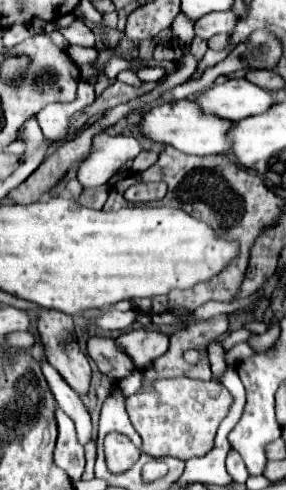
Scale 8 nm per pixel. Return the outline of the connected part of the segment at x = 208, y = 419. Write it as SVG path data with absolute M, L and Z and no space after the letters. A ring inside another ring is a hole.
M157 379L151 389L141 389L137 395L127 397L125 407L129 413L129 419L137 433L143 439L143 447L147 455L153 457L177 457L181 461L193 459L193 457L203 457L213 449L213 439L217 433L219 423L225 419L229 405L233 397L231 393L217 381L197 381L197 379Z

